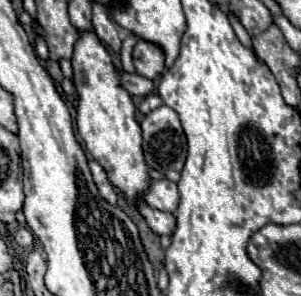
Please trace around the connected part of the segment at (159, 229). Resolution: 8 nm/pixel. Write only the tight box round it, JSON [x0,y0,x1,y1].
[140,204,176,234]

